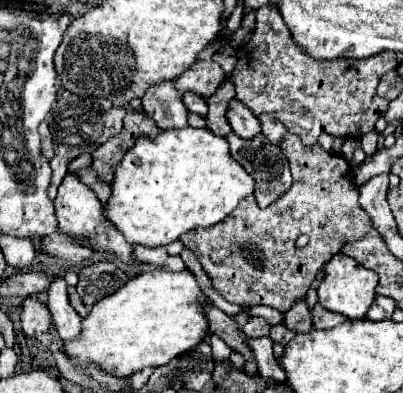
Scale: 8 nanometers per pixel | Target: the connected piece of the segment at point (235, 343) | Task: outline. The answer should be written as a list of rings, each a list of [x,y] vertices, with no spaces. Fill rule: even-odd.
[[[203,306],[203,312],[207,316],[207,326],[209,326],[211,334],[217,334],[231,350],[235,350],[235,352],[243,354],[245,358],[253,360],[253,352],[248,346],[245,346],[243,334],[237,330],[235,322],[225,312],[221,312],[215,306]]]

